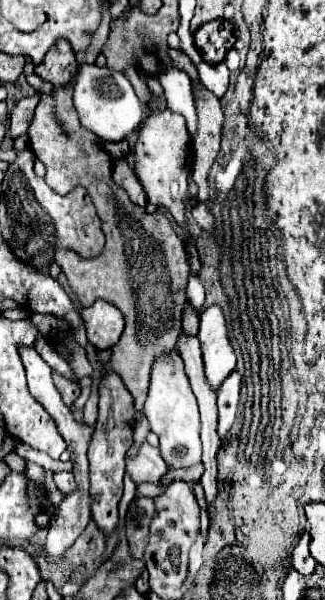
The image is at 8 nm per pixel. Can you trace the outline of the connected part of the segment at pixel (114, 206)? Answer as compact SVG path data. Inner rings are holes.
M74 81L64 89L56 87L52 95L42 95L42 103L28 129L30 147L46 165L46 185L58 195L66 195L82 185L92 197L96 213L104 223L102 231L106 235L106 245L98 257L84 259L76 251L58 247L54 251L54 261L68 277L82 307L90 307L94 301L104 299L122 311L126 327L118 345L112 349L108 371L118 373L120 379L124 379L126 389L132 393L136 411L134 423L138 425L152 361L158 353L174 349L178 333L182 331L188 263L184 243L170 227L170 221L162 213L146 213L142 207L134 205L128 199L128 193L112 181L112 159L96 145L98 137L80 125L72 103L72 85Z

